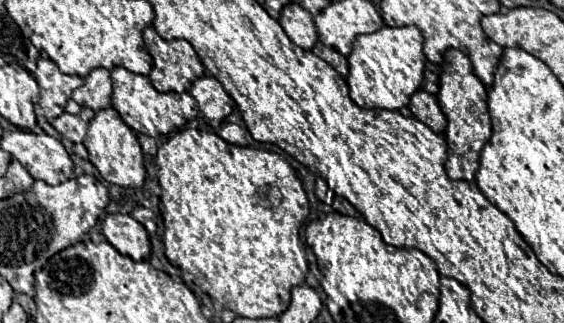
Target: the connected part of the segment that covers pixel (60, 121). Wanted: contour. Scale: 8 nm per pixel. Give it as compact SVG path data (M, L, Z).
M64 111L60 117L54 119L52 125L54 125L54 129L56 129L60 135L64 135L66 139L84 145L84 137L88 135L90 121L82 121L78 115L70 115L70 113Z

